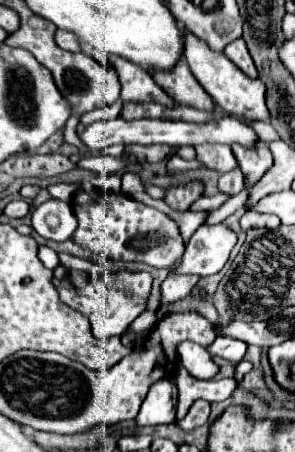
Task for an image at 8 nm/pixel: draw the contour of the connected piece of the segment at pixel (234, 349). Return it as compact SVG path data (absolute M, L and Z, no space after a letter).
M217 337L207 351L231 363L239 363L247 353L247 343L241 343L239 339L233 339L233 337Z

